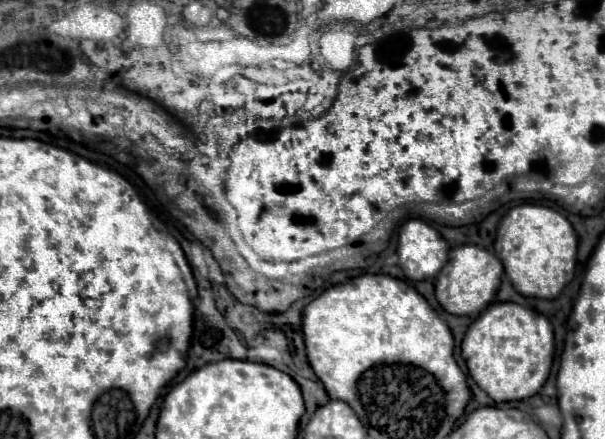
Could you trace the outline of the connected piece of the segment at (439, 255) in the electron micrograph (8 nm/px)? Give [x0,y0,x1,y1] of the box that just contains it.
[397,218,449,282]

